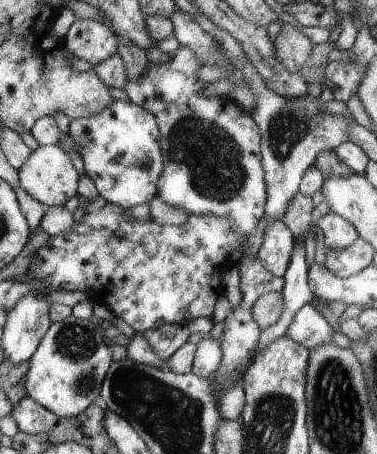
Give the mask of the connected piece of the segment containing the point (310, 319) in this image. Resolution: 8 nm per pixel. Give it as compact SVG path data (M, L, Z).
M306 304L294 315L294 321L288 327L285 337L292 341L298 341L306 349L320 347L324 343L332 343L334 329L328 324L322 313L320 314L314 305Z

